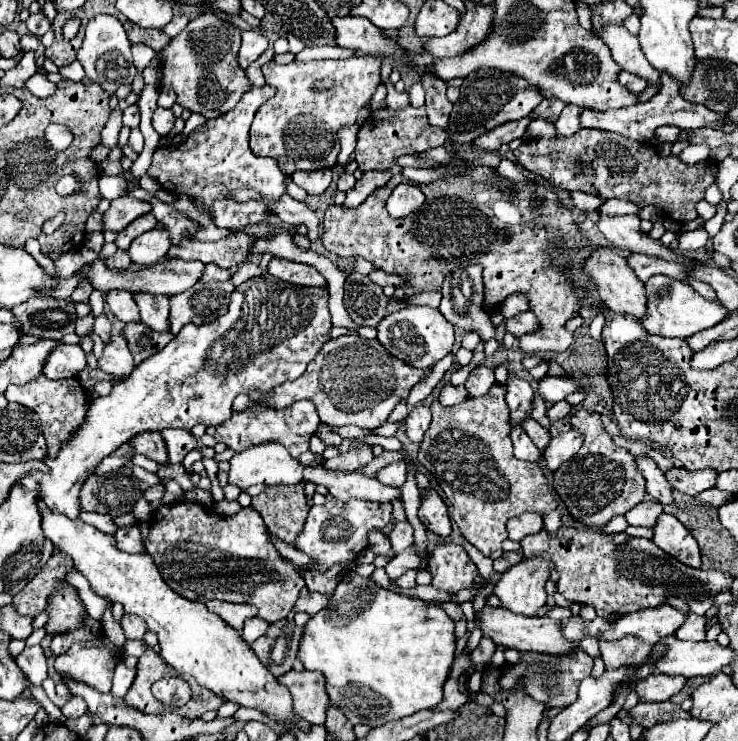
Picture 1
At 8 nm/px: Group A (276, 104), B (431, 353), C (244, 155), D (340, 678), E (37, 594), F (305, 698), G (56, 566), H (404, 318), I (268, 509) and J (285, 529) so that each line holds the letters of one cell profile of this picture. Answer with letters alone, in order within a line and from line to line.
A
B H
C
D
E G
F
I J

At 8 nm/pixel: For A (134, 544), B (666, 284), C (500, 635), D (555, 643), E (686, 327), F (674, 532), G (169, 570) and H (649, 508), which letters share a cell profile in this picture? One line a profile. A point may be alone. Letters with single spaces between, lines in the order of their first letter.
A
B E
C D
F
G
H

